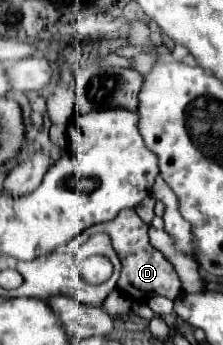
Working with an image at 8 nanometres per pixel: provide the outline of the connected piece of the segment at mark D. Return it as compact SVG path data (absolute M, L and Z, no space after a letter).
M126 209L126 211L120 211L112 221L106 221L106 223L100 223L100 225L92 225L88 229L84 229L82 233L78 233L70 243L66 243L64 247L60 247L62 251L74 251L78 245L82 245L84 241L90 239L90 235L94 233L106 233L110 235L112 239L112 247L116 249L116 253L120 255L122 259L122 275L118 279L118 289L128 293L132 299L146 299L146 297L152 297L152 295L162 295L162 297L168 297L168 299L176 299L182 291L182 285L180 285L180 279L174 271L174 267L164 259L164 255L154 249L150 245L150 239L148 239L148 225L138 217L138 213L134 209Z

